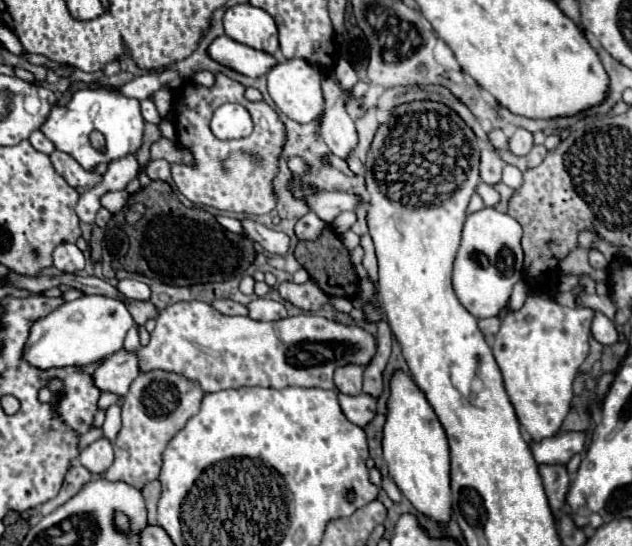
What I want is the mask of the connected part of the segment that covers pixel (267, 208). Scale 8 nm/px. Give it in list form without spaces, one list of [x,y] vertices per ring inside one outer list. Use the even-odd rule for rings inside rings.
[[[216,73],[216,81],[212,87],[198,85],[194,79],[188,79],[182,83],[180,89],[172,89],[164,85],[166,89],[174,91],[174,125],[176,125],[176,137],[178,143],[184,145],[192,157],[194,163],[172,163],[170,173],[178,187],[178,191],[190,199],[196,205],[208,205],[222,211],[234,211],[234,213],[248,213],[248,215],[264,215],[270,213],[276,207],[276,191],[274,191],[274,179],[278,175],[278,161],[282,155],[282,147],[286,143],[286,127],[280,121],[276,109],[272,109],[268,103],[250,103],[244,97],[246,87],[224,73]],[[224,103],[240,103],[248,109],[254,131],[246,139],[218,139],[210,131],[210,119],[212,113],[224,105]]]

